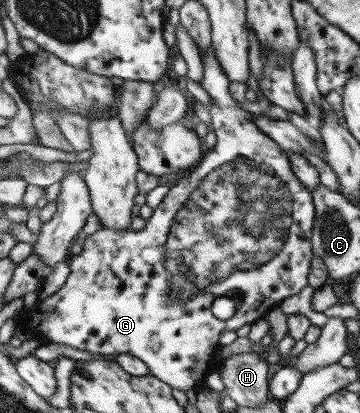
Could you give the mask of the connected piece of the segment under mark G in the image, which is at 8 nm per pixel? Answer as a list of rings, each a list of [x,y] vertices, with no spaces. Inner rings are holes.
[[[210,47],[208,51],[201,51],[201,55],[205,66],[205,77],[202,85],[213,99],[210,112],[212,115],[212,131],[217,137],[214,147],[208,151],[207,155],[199,162],[199,165],[195,166],[195,169],[177,179],[177,183],[170,188],[159,206],[153,210],[152,216],[142,230],[134,231],[129,229],[119,231],[118,229],[103,227],[92,235],[86,236],[80,254],[70,256],[69,264],[72,270],[63,287],[55,295],[45,300],[37,299],[34,305],[30,308],[24,308],[21,314],[16,317],[16,325],[25,330],[26,333],[30,333],[31,337],[41,339],[42,345],[57,343],[57,345],[67,345],[67,347],[75,347],[75,349],[82,349],[82,351],[101,356],[114,355],[117,357],[125,353],[133,355],[145,362],[149,367],[149,372],[154,377],[182,392],[196,392],[199,387],[204,387],[205,379],[207,379],[209,373],[218,372],[222,367],[222,359],[217,359],[217,354],[220,353],[221,347],[219,338],[223,336],[225,331],[237,331],[245,324],[251,325],[255,321],[265,318],[267,313],[278,307],[284,299],[301,293],[309,285],[309,271],[311,271],[311,261],[313,261],[314,255],[312,237],[314,236],[314,227],[317,220],[313,191],[294,172],[289,151],[283,149],[274,139],[263,133],[252,120],[252,113],[244,109],[242,104],[232,96],[230,92],[232,81],[223,71],[214,47]],[[203,257],[209,259],[205,267],[201,265]],[[219,297],[230,297],[237,302],[235,313],[226,320],[217,319],[213,315],[213,311],[211,311],[215,299],[219,299]]]

